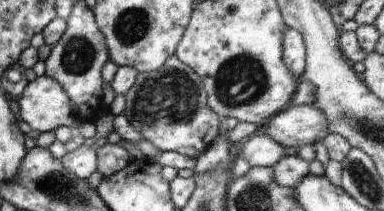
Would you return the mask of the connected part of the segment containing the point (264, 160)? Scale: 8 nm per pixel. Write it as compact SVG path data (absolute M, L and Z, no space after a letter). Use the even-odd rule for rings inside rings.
M264 130L250 136L240 151L240 157L246 159L252 168L254 166L272 168L282 156L284 156L284 147Z

